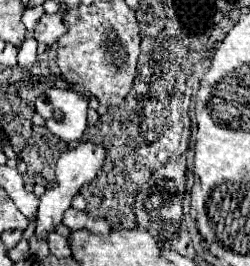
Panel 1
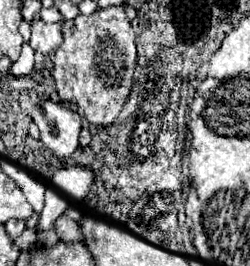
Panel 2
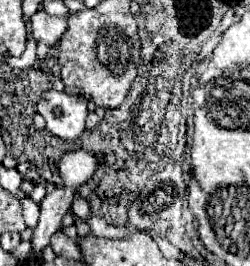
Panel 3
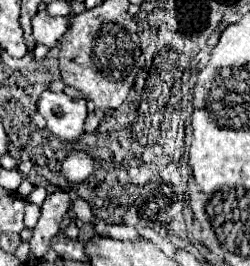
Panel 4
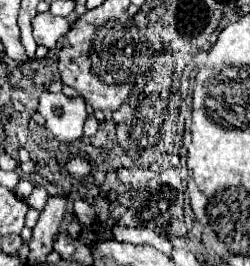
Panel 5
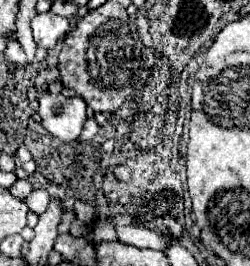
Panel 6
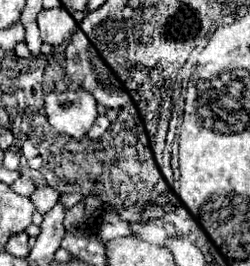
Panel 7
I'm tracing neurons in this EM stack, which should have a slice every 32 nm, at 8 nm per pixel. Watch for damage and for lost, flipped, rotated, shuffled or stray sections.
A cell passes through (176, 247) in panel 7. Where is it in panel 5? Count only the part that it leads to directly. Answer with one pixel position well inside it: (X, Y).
(185, 261)

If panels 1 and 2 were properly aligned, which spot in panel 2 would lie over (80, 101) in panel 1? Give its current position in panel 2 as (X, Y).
(73, 118)

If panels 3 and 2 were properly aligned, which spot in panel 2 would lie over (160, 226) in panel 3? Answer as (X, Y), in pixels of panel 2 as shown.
(157, 234)

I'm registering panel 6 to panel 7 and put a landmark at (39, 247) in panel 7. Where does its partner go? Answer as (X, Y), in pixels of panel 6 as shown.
(33, 250)

